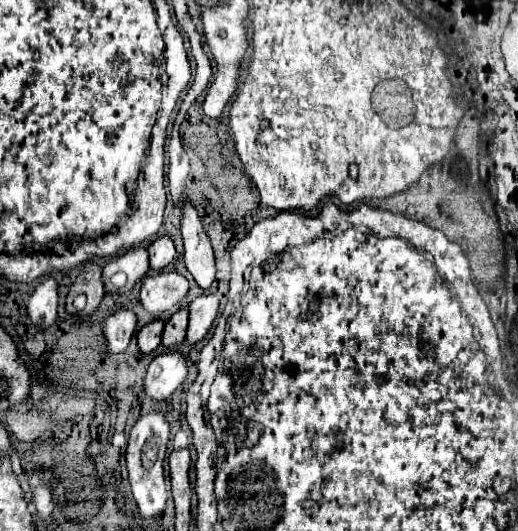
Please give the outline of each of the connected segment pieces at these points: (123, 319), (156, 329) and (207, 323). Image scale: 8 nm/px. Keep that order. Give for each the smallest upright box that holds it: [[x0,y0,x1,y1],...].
[[103,310,137,356],[137,320,163,354],[187,296,219,344]]

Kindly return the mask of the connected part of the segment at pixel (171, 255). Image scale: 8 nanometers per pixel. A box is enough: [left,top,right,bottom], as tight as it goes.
[147,236,175,272]

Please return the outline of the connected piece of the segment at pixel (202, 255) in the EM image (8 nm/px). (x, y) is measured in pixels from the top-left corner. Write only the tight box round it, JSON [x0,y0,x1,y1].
[181,202,215,290]

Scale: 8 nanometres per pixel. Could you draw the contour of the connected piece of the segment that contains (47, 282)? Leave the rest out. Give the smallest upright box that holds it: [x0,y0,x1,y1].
[27,278,57,328]

